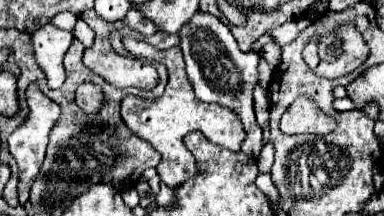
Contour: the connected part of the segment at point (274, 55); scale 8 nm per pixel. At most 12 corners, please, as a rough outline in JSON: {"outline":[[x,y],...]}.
{"outline":[[266,44],[261,55],[274,68],[281,58],[281,48]]}

